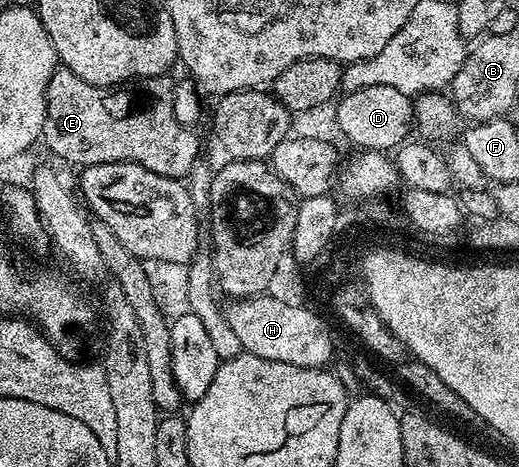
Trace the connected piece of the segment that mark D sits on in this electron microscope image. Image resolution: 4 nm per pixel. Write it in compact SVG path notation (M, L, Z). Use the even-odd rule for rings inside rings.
M367 85L367 89L342 94L336 107L338 129L361 151L392 152L410 138L415 127L413 99L399 89L391 89L391 85Z

